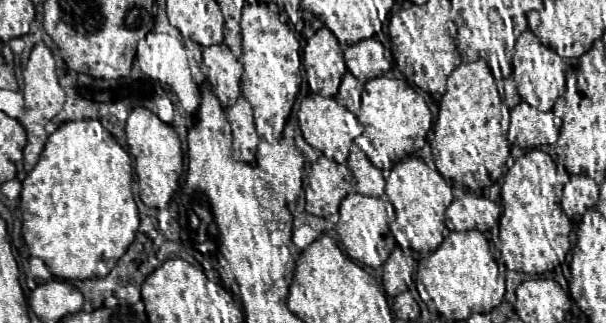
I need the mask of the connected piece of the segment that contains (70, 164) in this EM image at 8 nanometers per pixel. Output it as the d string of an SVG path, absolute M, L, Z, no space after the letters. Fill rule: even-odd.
M75 119L61 123L45 141L35 169L25 177L21 191L23 239L33 257L45 261L49 271L61 279L105 277L135 241L139 229L139 211L131 192L132 167L117 139L97 119Z

